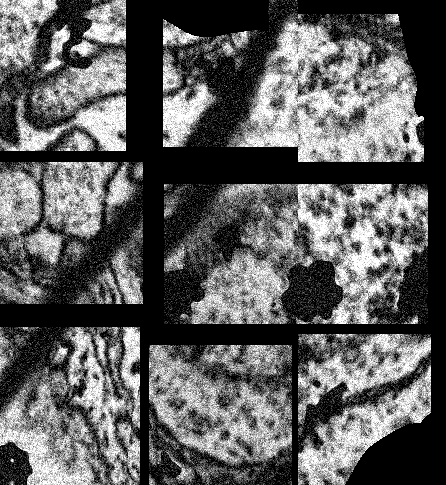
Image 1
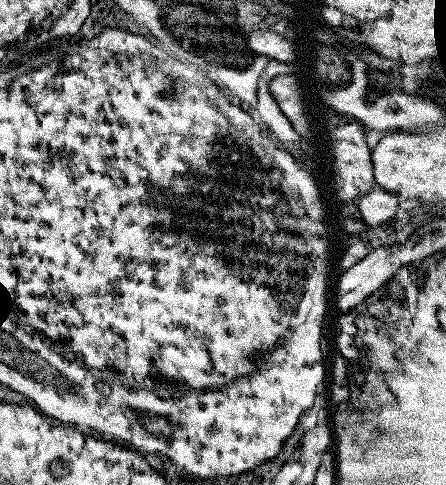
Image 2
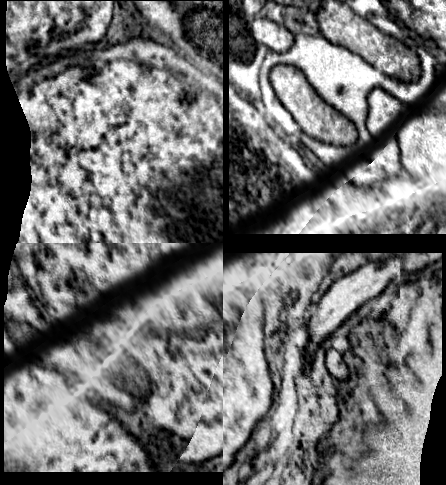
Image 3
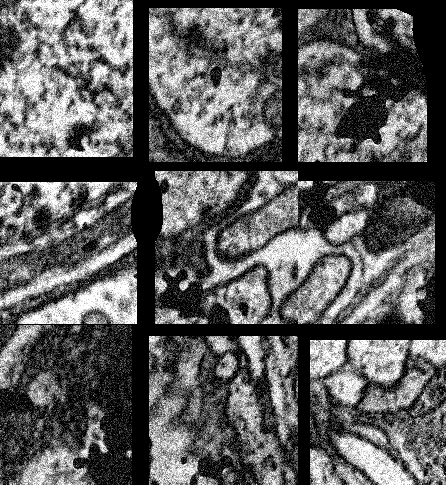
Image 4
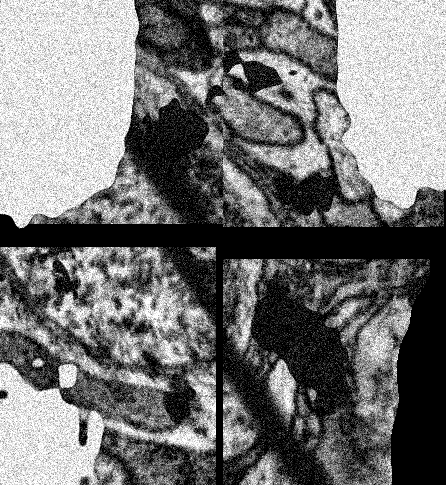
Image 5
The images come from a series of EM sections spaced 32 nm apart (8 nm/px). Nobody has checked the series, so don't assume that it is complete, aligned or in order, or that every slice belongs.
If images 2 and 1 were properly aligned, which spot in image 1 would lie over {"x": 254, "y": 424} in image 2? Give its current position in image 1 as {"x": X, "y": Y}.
{"x": 201, "y": 409}

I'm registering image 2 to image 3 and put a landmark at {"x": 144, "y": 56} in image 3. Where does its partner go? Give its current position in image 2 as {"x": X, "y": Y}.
{"x": 119, "y": 48}

